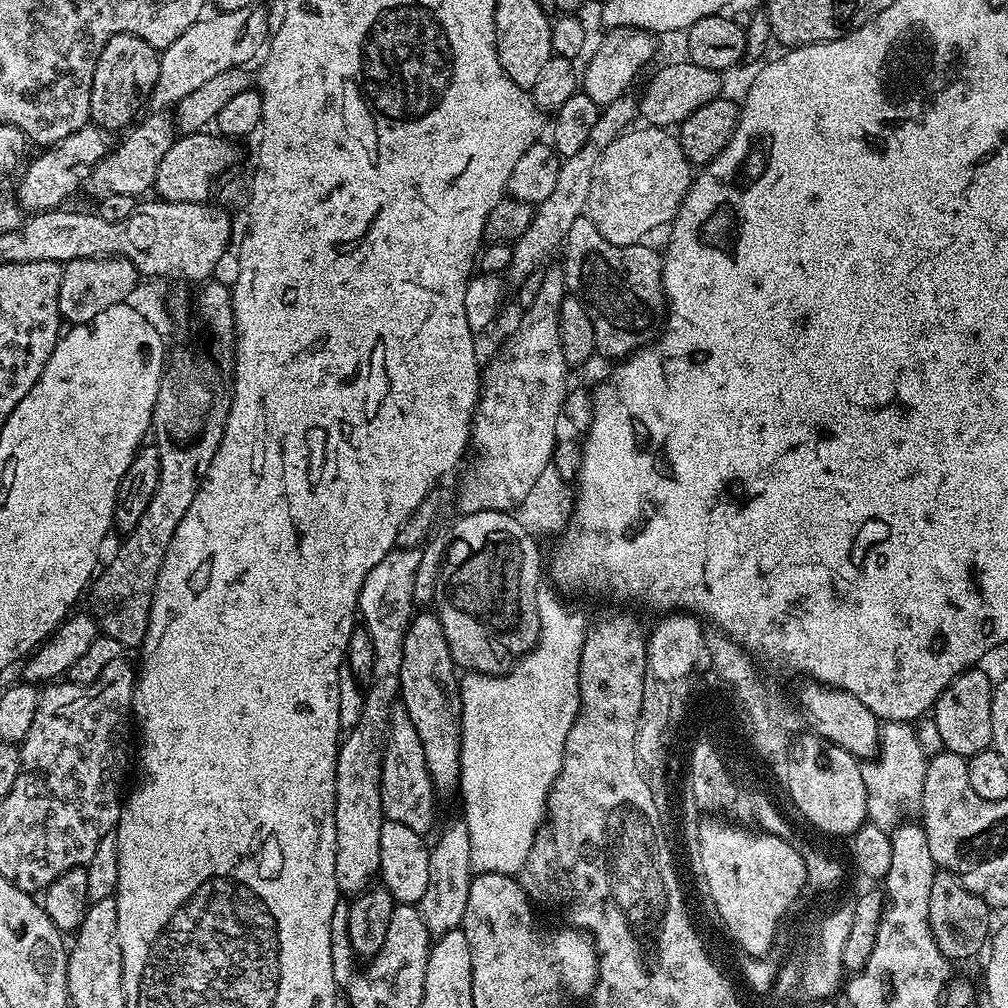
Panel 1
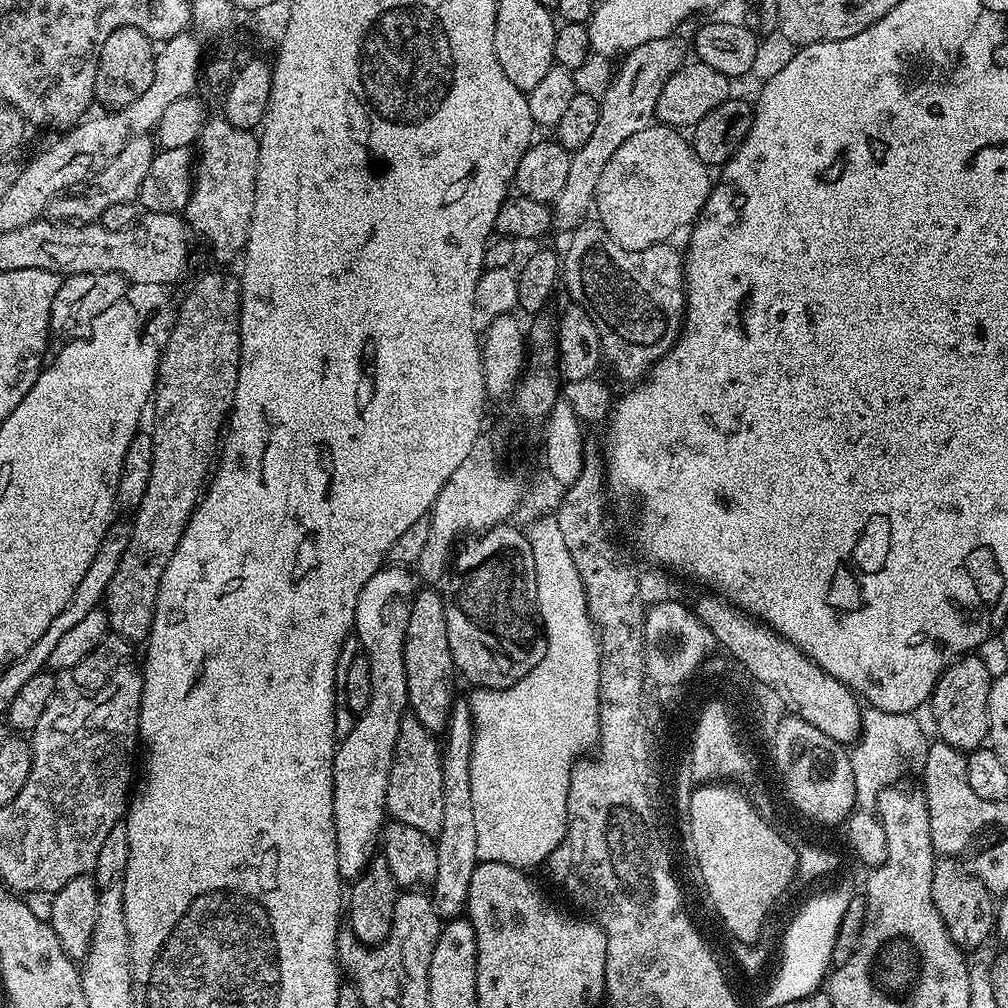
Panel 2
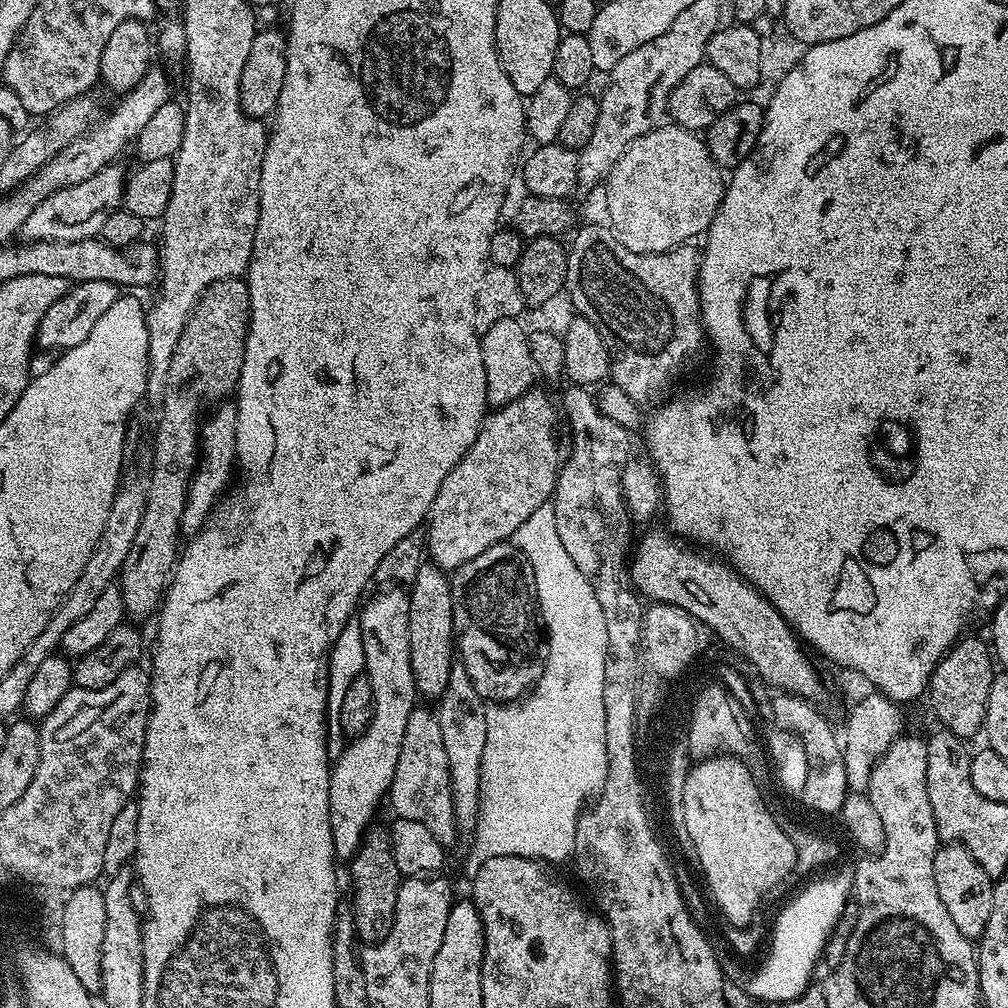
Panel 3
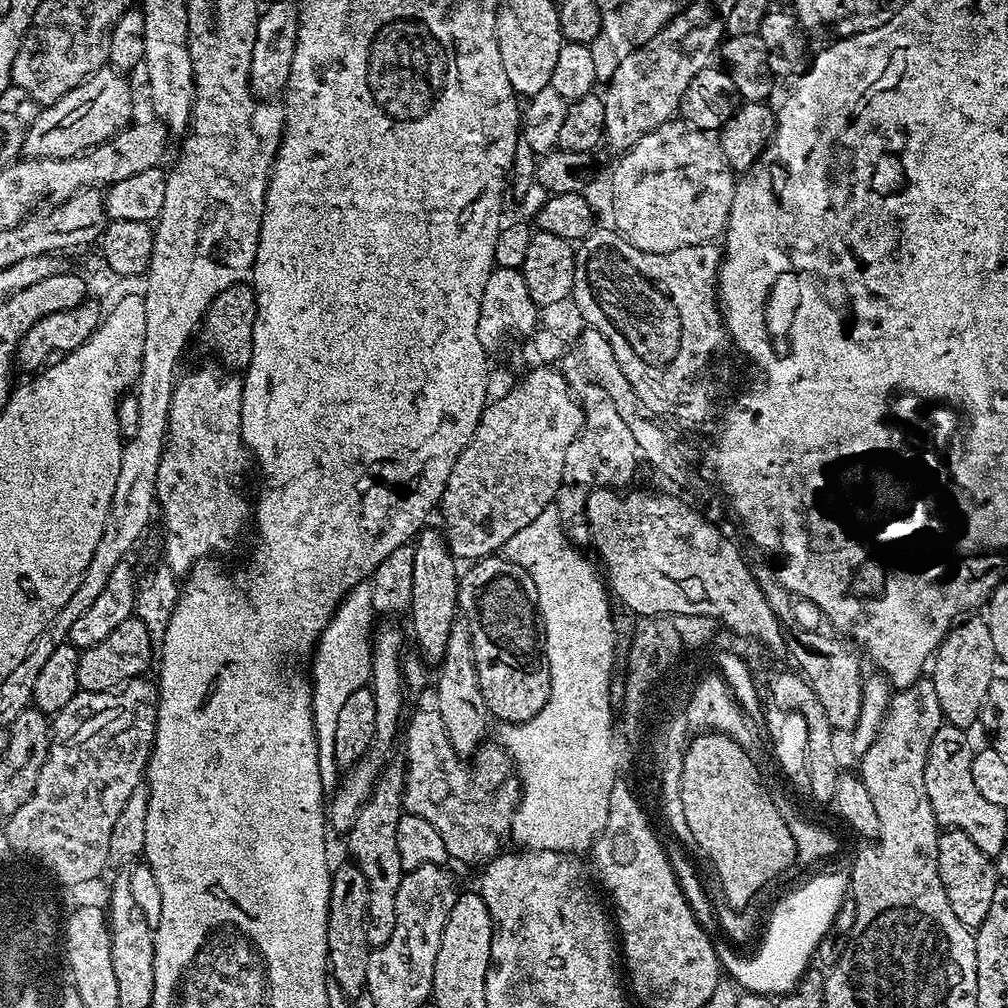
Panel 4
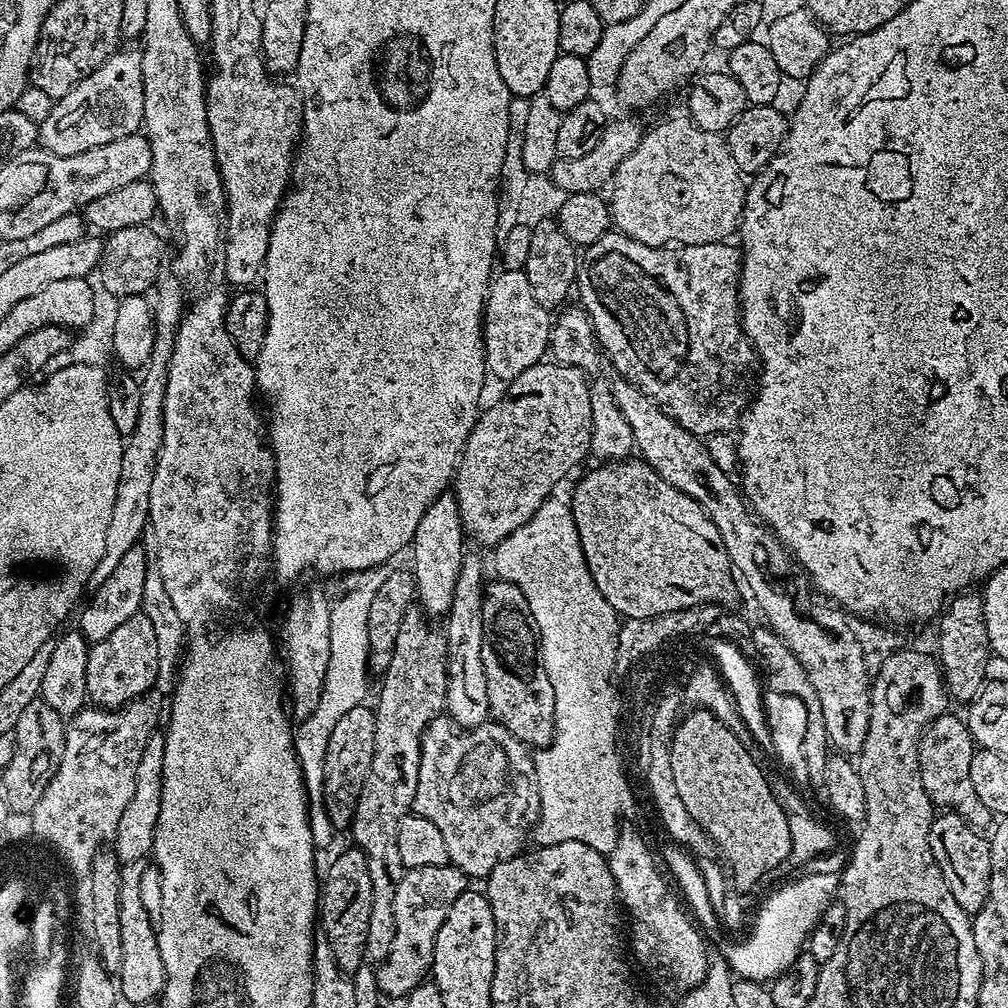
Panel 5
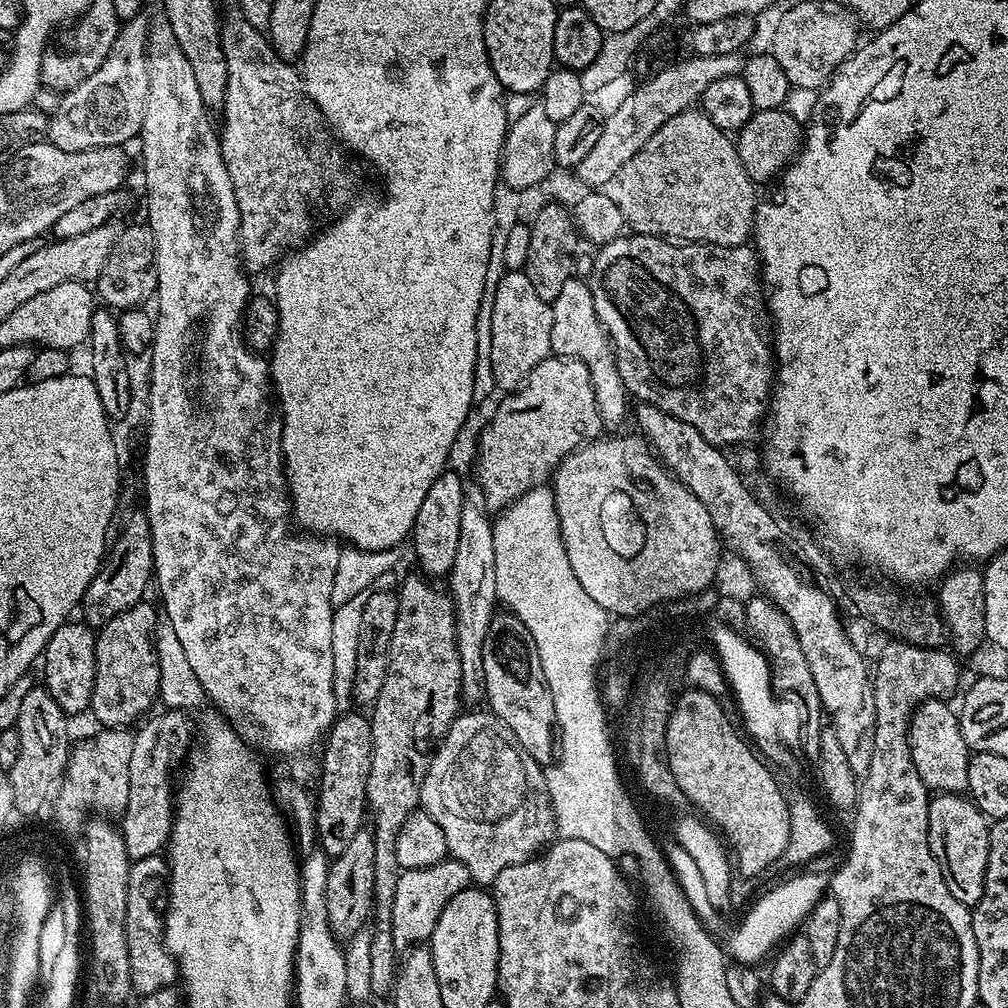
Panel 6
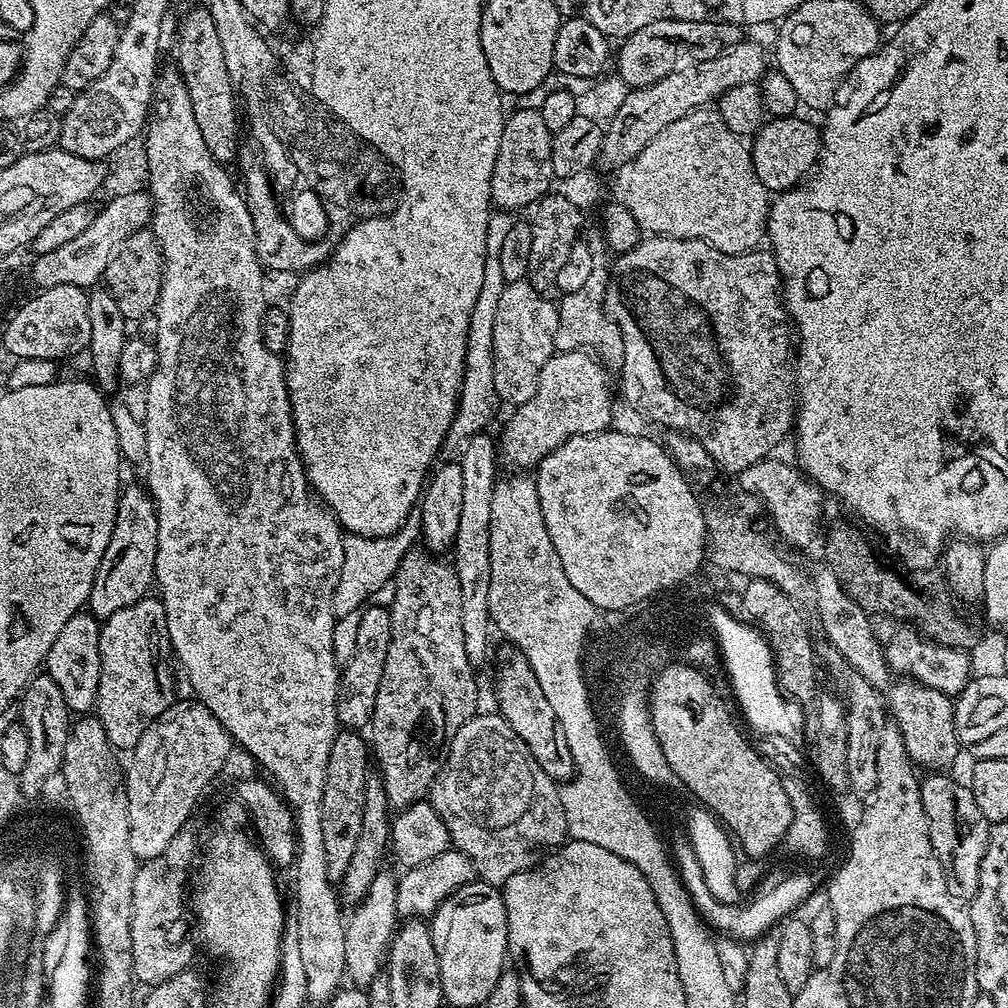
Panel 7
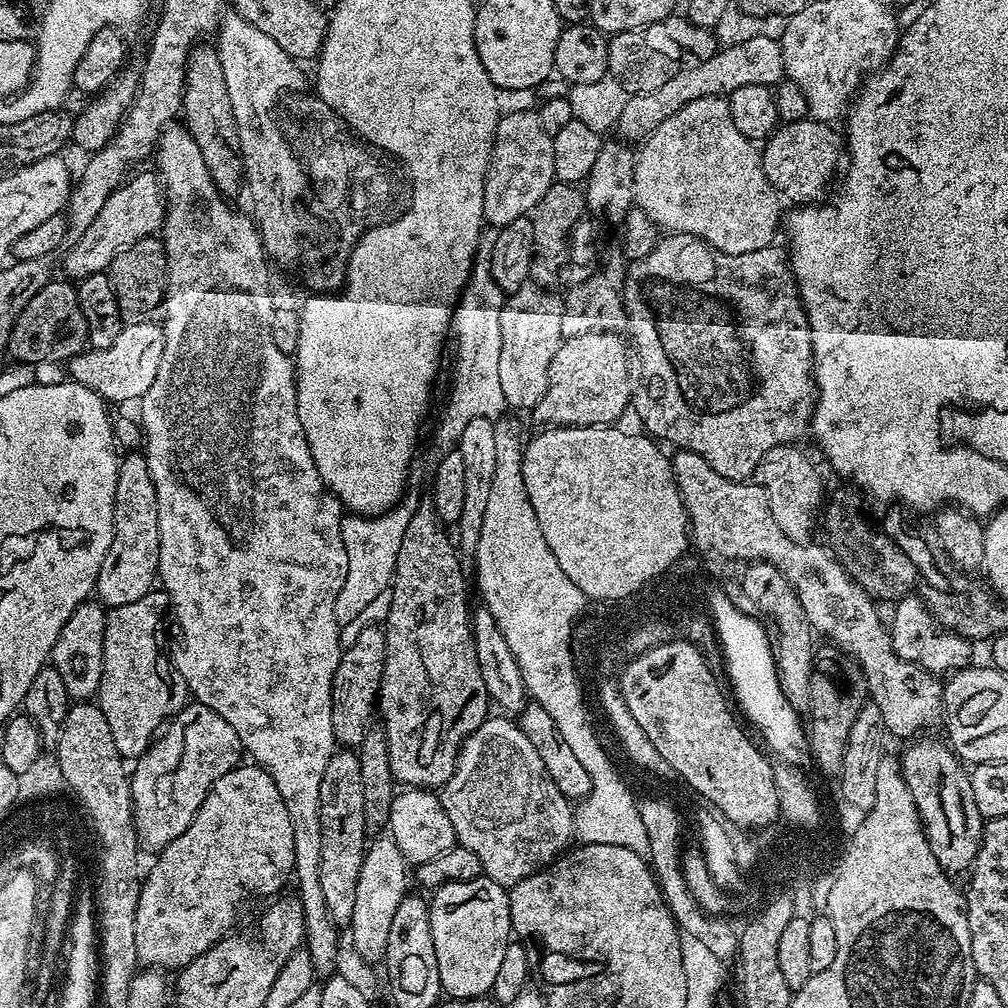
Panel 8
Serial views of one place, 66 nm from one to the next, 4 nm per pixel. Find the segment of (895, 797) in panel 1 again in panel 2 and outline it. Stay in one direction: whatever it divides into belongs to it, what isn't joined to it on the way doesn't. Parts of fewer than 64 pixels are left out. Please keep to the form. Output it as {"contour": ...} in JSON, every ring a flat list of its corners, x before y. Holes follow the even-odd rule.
{"contour":[[871,706,863,711,860,737,849,751,856,802,861,811,875,811,881,790,899,783,906,764,914,758,922,760,928,753,929,739,916,718,913,713,878,710]]}

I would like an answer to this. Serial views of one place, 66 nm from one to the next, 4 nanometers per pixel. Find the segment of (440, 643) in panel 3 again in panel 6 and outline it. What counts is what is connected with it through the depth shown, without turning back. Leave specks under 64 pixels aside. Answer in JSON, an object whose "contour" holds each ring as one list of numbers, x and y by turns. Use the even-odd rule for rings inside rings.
{"contour":[[446,470,434,480,434,486,426,490,426,499,418,509,418,518,410,537,410,545,416,551,416,560,420,563,419,571,429,578,444,578,454,566,458,551,458,534,462,527,462,506,464,505,465,481,453,470]]}

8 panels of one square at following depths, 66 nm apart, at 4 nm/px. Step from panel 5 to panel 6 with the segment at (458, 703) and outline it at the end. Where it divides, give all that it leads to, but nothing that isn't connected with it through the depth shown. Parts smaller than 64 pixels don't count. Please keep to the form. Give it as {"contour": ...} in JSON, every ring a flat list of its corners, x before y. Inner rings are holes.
{"contour":[[475,482,465,483,464,505,462,506,462,527,458,534,458,551,454,558,454,566,446,577,446,588,456,608,456,645,458,646,458,666,462,670,460,694,469,705,485,699,484,667,482,666,482,650,486,646,486,634,492,625,493,616,498,612,496,591,498,582,494,578,494,534,493,519,488,518,489,509,484,502,484,492]]}

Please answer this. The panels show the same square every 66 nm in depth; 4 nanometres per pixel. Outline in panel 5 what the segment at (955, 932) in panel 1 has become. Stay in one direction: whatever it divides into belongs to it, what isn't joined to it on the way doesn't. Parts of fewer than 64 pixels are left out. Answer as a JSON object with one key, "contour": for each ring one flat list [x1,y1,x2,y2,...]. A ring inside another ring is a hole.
{"contour":[[941,811,930,826,930,850,954,894,954,902,963,912,976,913,986,902,990,886,990,850,991,843,984,840,979,831,967,824,957,812]]}

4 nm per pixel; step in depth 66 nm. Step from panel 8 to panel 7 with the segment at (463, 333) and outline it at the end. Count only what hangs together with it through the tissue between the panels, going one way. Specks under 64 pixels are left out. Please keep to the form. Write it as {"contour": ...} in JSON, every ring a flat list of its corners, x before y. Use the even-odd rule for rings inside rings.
{"contour":[[506,210,493,211,488,220,486,230,486,258,485,273,482,285,478,290,478,297,471,311,470,327,467,331,466,358,464,359,463,382,460,387,459,402,456,405,455,420,447,432,445,449,457,451,463,447,465,441,477,432,483,431,494,416,496,406,500,404,497,390,494,389,493,338,494,321,498,310,502,290,508,283,502,275,502,264,499,255,502,252,503,241,507,231,515,224,515,217]]}

